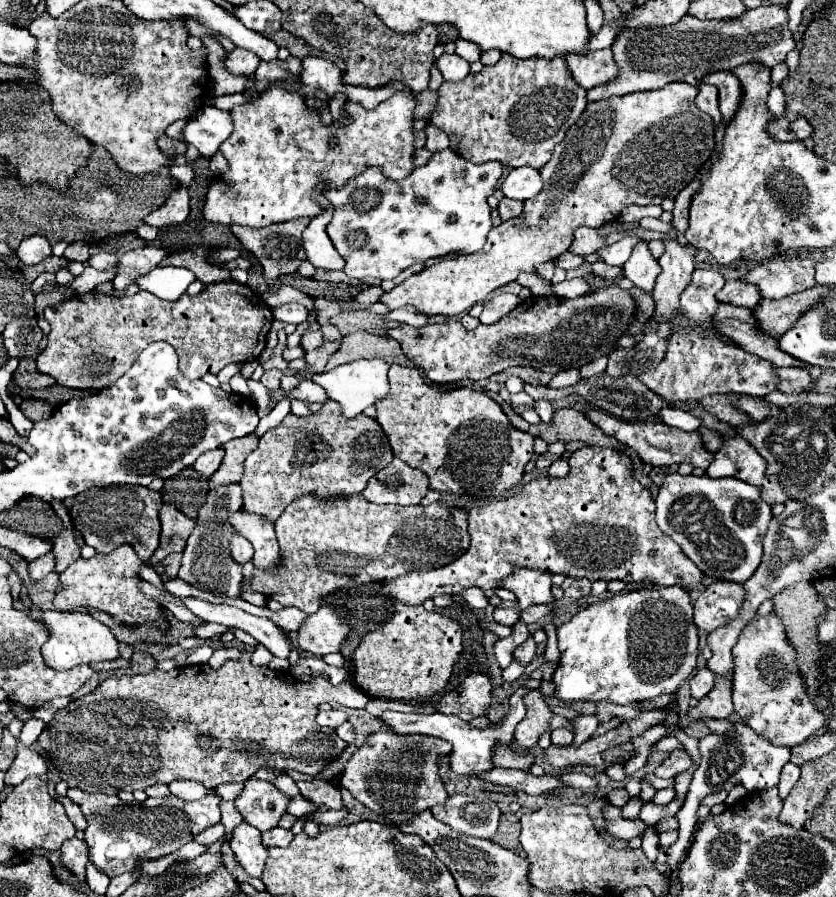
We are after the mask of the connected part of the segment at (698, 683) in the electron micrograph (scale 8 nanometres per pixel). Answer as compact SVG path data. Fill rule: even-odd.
M701 668L693 678L691 678L691 694L701 700L703 696L707 696L711 692L715 684L715 678L713 678L713 672L709 672L709 668Z

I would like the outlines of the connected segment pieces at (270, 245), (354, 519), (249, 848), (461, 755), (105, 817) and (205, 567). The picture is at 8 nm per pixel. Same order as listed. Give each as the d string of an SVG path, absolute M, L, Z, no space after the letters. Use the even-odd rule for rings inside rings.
M297 218L281 224L271 224L265 228L247 228L247 226L231 226L231 232L239 238L239 242L261 262L265 278L277 278L279 274L293 274L297 272L299 264L307 258L303 248L303 230L307 228L309 218Z
M301 496L285 508L285 512L275 522L277 542L283 552L283 566L277 574L265 574L255 570L253 590L277 600L283 606L295 606L307 614L319 610L323 596L369 582L393 580L405 576L411 570L431 570L447 566L457 560L469 548L467 534L467 512L461 508L451 508L441 502L429 506L397 506L397 504L369 504L363 496Z
M241 822L233 830L231 850L237 858L237 862L243 866L243 870L251 878L261 878L261 874L265 870L265 860L269 856L267 848L261 844L261 832L257 832L247 822Z
M519 688L513 692L513 696L509 698L509 712L503 716L501 722L497 722L495 726L489 726L485 730L481 728L473 728L469 722L463 722L457 716L445 716L441 712L433 712L433 714L403 714L403 712L383 712L381 720L391 726L397 732L403 734L429 734L429 736L437 736L443 738L447 742L453 744L455 750L455 764L451 764L451 770L455 774L465 774L465 776L479 776L487 770L493 768L493 750L497 746L511 746L511 738L513 738L513 728L523 720L525 716L525 704L523 704L523 696L525 696L527 688Z
M69 788L67 796L81 808L89 826L85 830L85 842L89 846L89 860L105 872L109 878L123 872L131 872L139 858L155 860L177 852L183 844L191 842L195 834L217 824L221 820L221 798L211 792L201 800L185 802L177 796L147 798L145 802L125 804L117 796L85 794L79 788Z
M239 484L221 486L221 488L207 492L207 500L199 508L197 518L195 518L197 526L193 528L193 532L187 540L187 548L183 550L183 562L179 568L181 580L185 580L205 592L213 592L215 596L239 596L243 574L241 574L241 566L229 556L229 552L231 552L229 538L231 538L231 534L237 532L233 528L233 524L229 522L229 516L233 512L237 512L239 506L241 506L241 486Z

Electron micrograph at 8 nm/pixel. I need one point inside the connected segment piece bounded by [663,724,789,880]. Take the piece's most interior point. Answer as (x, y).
(744, 757)

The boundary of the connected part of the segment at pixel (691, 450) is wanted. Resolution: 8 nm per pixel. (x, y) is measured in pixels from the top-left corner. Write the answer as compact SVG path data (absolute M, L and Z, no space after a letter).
M587 410L585 412L595 426L599 426L607 436L613 436L617 438L621 444L625 444L627 448L633 448L639 452L641 460L645 464L651 464L651 466L671 466L671 464L681 464L681 462L687 462L691 466L699 466L703 470L709 468L711 460L713 460L713 452L709 452L701 440L701 434L699 432L683 432L679 428L671 428L663 422L645 422L645 424L633 424L633 422L627 422L627 420L617 420L615 416L609 416L607 412L601 412L601 410Z

